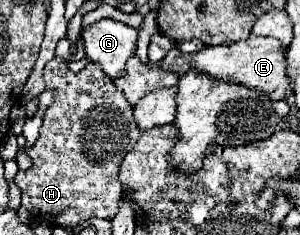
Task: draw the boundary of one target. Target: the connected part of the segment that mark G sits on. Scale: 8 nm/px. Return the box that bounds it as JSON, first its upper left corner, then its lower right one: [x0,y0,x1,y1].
[82,18,136,78]

